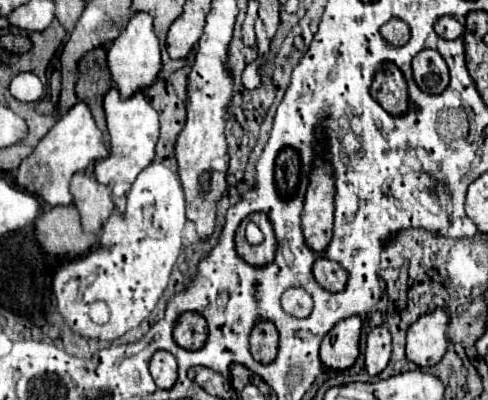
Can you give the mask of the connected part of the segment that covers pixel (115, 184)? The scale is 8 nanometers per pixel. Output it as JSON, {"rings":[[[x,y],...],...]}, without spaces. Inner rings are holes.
{"rings":[[[111,89],[105,95],[103,107],[105,107],[107,127],[111,135],[111,151],[109,151],[109,157],[95,163],[95,177],[99,183],[113,187],[115,209],[119,213],[125,213],[127,193],[133,181],[155,157],[155,145],[159,139],[159,119],[157,119],[157,111],[149,105],[143,93],[135,93],[129,99],[121,99],[117,89]]]}

